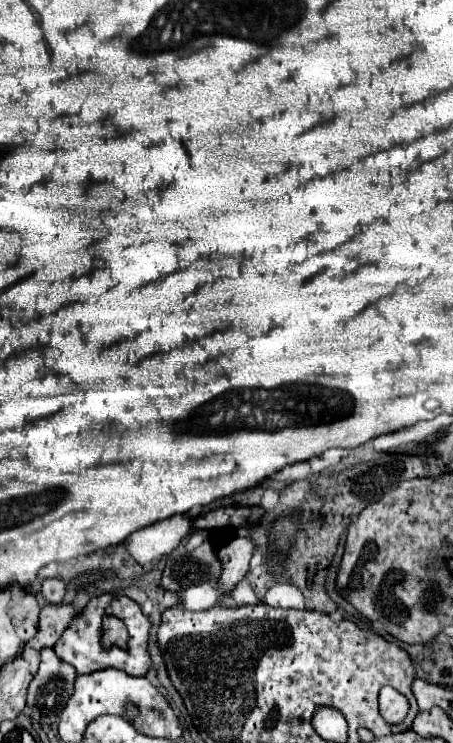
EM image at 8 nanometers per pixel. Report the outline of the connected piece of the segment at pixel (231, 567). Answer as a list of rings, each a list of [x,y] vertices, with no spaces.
[[[236,537],[228,545],[216,551],[216,557],[222,567],[222,573],[216,581],[220,589],[230,591],[244,579],[250,565],[252,551],[254,551],[254,543],[248,537]]]

